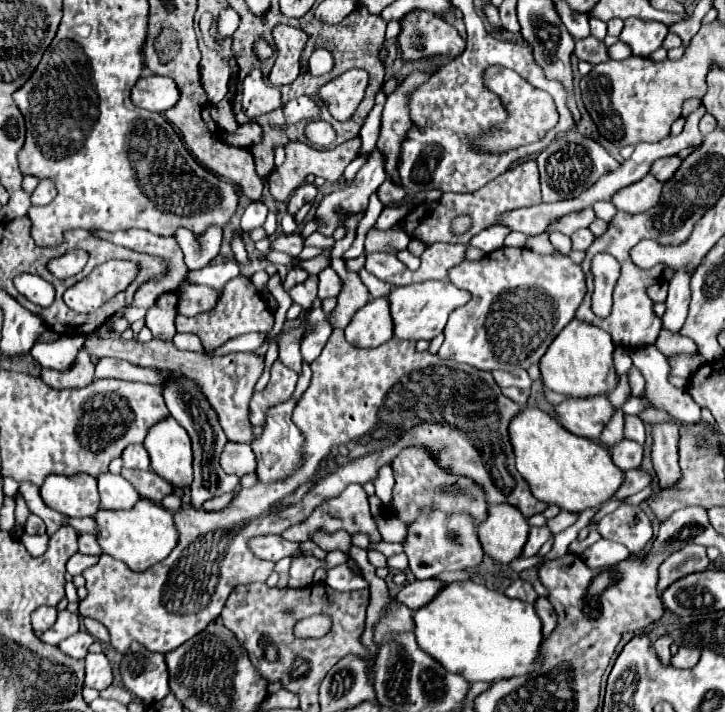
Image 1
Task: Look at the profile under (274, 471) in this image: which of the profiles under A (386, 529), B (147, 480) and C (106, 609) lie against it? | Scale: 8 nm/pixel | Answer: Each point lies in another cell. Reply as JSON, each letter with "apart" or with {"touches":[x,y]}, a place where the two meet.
{"A":"apart","B":"apart","C":{"touches":[301,432]}}

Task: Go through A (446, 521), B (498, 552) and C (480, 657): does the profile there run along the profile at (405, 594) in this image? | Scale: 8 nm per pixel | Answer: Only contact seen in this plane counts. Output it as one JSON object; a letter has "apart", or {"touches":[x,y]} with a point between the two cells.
{"A":{"touches":[424,578]},"B":"apart","C":{"touches":[432,600]}}

